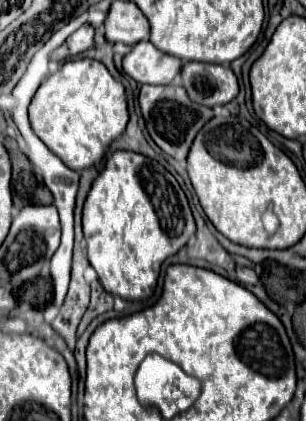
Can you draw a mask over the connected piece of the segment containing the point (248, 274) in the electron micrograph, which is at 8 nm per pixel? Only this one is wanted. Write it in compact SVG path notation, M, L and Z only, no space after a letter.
M237 266L237 280L241 284L257 284L259 282L259 276L253 268L247 268L247 266Z

